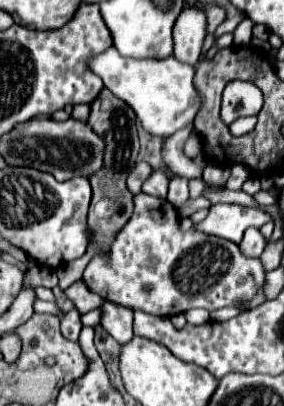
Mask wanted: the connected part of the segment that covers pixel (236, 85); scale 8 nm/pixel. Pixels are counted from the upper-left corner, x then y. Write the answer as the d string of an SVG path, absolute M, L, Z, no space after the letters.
M232 80L230 84L226 84L220 108L220 116L226 124L232 124L240 116L256 116L260 108L262 92L254 84L242 80Z

